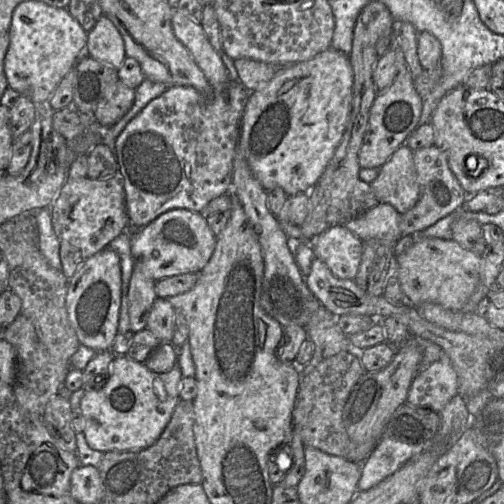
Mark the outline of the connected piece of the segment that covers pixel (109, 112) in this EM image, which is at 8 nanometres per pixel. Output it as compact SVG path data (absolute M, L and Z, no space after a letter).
M119 80L100 100L94 117L102 127L110 127L130 110L134 99L135 89L126 86Z

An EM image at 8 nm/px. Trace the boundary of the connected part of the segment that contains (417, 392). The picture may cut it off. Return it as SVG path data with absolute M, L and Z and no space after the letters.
M443 356L420 368L410 385L406 402L439 413L457 394L457 374L449 360Z

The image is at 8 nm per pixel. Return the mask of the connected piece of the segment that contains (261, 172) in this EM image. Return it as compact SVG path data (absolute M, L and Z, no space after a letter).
M330 47L309 60L298 62L282 69L268 83L262 85L257 90L250 92L242 117L238 147L243 153L253 175L265 190L280 187L288 196L290 196L298 193L308 193L311 188L317 184L326 166L332 159L345 132L351 110L352 86L353 70L349 61L349 55L345 55Z

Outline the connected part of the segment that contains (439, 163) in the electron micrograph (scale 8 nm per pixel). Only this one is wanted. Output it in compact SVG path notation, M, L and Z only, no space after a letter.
M432 145L413 151L413 159L420 186L420 197L410 210L400 216L399 228L402 236L419 235L441 218L458 210L464 210L464 203L468 197L450 170L446 153L437 146Z

